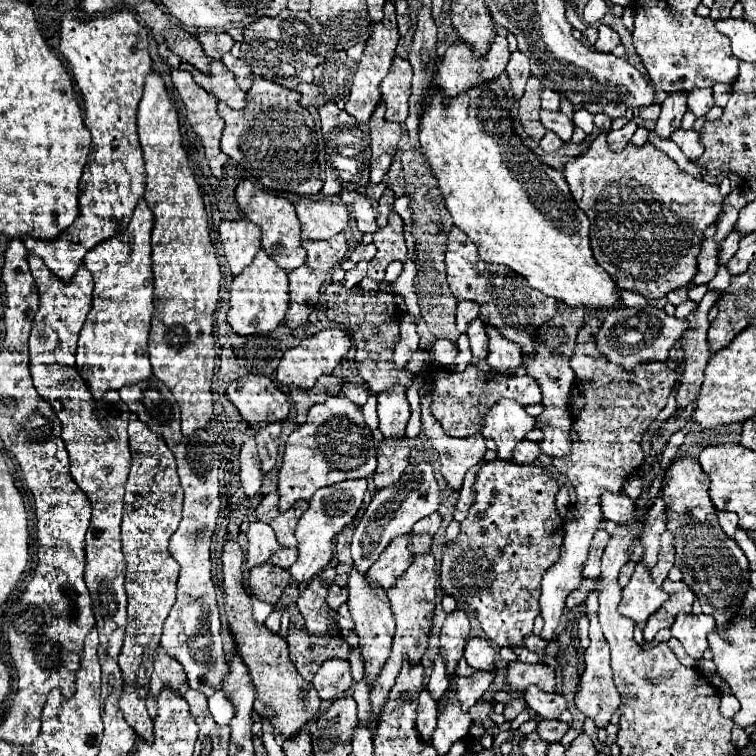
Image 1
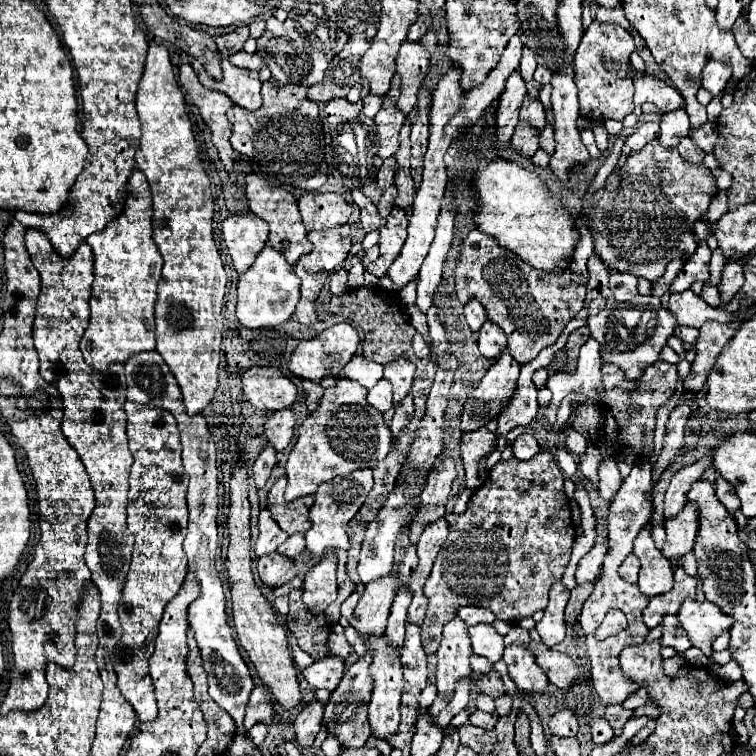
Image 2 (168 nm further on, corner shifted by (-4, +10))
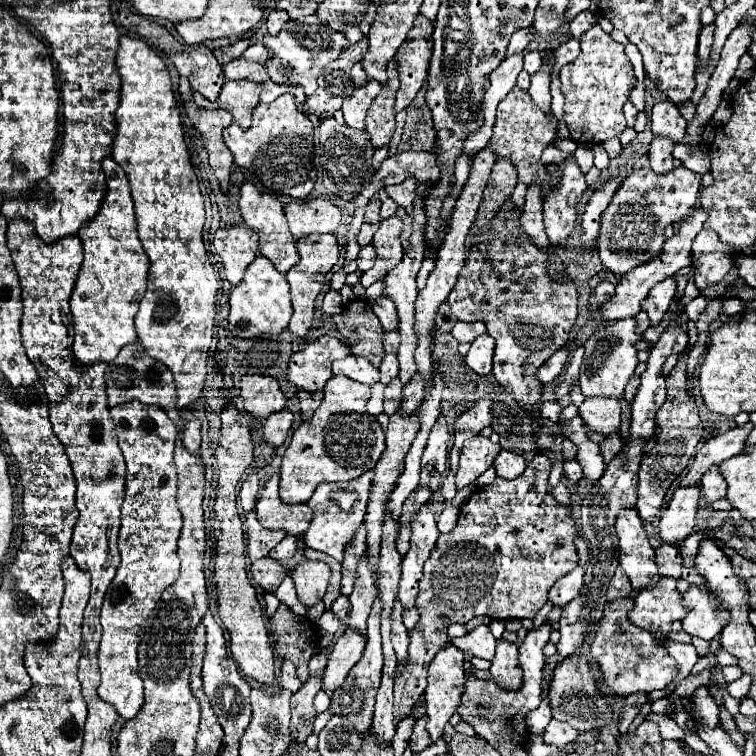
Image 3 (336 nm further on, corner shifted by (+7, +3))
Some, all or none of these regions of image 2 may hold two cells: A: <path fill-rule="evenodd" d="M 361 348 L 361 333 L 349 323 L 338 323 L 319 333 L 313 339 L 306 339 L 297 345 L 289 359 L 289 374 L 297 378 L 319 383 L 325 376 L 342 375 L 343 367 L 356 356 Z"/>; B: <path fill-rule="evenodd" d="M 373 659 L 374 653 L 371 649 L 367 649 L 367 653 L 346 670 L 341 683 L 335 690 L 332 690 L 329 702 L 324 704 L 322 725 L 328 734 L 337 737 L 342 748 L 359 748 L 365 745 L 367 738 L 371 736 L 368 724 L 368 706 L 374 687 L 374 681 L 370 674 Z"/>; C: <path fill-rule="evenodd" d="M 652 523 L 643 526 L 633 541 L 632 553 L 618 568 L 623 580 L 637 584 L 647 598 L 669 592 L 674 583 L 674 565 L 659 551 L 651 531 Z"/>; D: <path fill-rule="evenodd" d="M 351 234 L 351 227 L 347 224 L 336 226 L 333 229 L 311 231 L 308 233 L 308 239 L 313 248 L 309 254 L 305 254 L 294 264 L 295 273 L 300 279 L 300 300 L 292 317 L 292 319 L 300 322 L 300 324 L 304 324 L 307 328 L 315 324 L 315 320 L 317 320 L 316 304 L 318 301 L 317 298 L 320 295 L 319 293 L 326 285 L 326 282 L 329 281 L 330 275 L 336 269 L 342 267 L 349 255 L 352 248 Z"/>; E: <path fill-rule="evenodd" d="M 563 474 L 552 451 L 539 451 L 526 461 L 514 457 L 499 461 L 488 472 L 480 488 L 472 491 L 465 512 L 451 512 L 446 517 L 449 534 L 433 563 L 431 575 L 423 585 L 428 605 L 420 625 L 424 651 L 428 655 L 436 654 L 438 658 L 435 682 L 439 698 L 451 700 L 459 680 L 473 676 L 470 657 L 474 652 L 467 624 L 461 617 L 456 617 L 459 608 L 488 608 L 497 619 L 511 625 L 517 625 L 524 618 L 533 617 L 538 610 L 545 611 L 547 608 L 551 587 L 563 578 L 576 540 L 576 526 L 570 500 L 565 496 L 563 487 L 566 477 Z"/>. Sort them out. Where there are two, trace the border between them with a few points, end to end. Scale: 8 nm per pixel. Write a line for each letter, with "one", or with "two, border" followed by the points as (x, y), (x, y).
A: one
B: one
C: two, border (631, 553), (639, 560), (636, 583)
D: one
E: two, border (456, 618), (451, 619), (442, 628), (441, 639), (436, 653)

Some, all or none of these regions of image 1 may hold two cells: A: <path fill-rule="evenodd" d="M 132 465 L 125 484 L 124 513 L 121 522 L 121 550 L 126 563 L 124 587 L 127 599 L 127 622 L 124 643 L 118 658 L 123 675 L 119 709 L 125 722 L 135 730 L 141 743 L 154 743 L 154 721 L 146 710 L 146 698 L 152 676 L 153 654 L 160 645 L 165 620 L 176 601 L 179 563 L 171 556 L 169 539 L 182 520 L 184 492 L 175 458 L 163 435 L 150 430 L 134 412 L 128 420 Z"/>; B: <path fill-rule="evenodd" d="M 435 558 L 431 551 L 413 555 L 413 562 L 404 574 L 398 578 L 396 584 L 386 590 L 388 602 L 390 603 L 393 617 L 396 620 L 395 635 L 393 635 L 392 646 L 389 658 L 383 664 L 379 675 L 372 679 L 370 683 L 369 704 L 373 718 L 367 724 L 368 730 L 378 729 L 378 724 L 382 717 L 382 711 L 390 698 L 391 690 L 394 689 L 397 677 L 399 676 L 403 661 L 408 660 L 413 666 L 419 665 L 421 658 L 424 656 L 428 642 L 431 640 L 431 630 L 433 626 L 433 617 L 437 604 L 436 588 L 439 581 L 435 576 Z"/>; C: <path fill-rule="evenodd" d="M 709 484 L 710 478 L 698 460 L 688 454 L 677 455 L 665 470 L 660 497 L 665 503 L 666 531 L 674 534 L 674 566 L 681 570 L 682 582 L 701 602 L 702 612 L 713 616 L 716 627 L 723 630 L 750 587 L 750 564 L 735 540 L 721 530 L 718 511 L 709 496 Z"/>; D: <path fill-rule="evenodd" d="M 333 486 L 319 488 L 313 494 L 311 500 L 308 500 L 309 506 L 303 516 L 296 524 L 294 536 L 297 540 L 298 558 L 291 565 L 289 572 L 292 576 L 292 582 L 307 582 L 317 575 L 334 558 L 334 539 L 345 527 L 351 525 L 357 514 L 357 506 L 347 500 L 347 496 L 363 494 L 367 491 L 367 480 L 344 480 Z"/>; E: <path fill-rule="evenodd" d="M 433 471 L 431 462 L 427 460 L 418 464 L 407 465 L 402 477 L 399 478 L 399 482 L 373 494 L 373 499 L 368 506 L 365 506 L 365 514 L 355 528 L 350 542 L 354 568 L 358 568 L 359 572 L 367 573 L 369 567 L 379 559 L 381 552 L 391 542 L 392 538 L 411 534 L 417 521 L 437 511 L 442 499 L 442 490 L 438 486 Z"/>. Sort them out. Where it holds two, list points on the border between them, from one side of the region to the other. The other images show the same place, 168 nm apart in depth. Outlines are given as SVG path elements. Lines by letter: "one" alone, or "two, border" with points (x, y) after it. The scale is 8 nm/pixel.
A: one
B: one
C: one
D: one
E: one

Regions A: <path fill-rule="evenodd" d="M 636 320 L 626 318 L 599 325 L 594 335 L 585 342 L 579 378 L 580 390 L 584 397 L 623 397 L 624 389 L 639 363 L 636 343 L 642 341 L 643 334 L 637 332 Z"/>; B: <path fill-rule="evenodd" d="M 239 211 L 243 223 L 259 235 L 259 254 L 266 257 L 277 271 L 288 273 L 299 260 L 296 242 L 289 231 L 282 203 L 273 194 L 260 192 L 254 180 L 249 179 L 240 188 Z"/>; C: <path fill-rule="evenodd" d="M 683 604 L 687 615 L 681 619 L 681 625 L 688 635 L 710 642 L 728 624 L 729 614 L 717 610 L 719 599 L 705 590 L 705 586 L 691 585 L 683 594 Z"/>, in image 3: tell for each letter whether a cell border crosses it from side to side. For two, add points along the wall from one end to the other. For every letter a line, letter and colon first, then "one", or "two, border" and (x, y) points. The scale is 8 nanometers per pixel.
A: one
B: one
C: one

